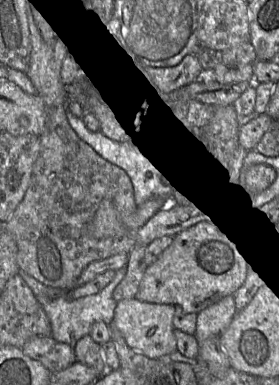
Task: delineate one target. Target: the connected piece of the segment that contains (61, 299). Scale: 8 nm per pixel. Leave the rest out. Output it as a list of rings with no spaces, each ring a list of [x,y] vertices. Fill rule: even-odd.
[[[126,266],[118,269],[112,281],[101,291],[78,299],[70,298],[67,295],[69,291],[47,286],[24,272],[20,272],[20,274],[42,304],[51,323],[51,336],[59,342],[71,343],[69,345],[74,348],[78,340],[90,334],[91,327],[96,321],[104,321],[109,324],[114,319],[117,301],[113,297],[113,292],[125,277]]]

